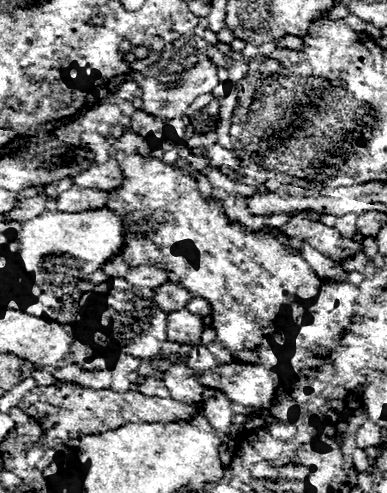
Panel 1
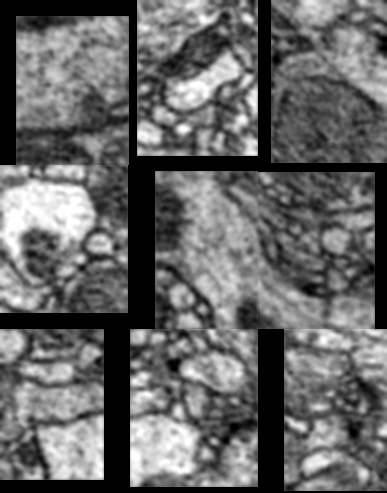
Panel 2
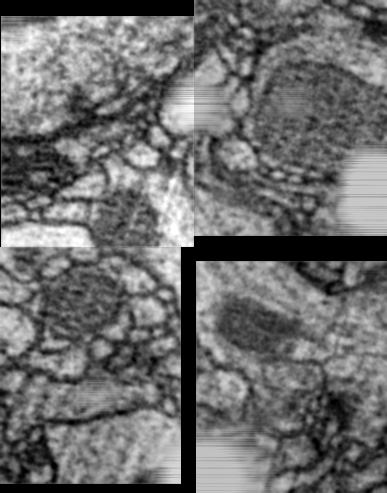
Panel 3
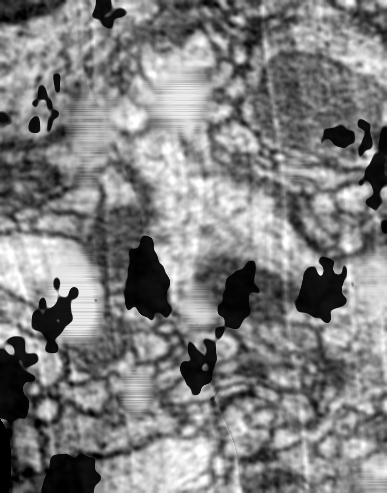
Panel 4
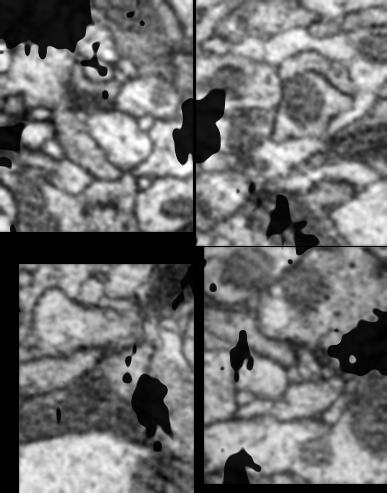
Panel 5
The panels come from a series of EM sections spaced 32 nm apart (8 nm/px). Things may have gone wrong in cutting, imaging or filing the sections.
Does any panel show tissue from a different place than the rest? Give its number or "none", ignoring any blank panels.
5

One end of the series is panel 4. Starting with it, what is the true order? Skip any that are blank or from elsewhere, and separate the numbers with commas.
4, 3, 2, 1

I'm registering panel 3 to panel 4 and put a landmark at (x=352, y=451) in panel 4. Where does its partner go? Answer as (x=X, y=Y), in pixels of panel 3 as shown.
(x=354, y=485)

